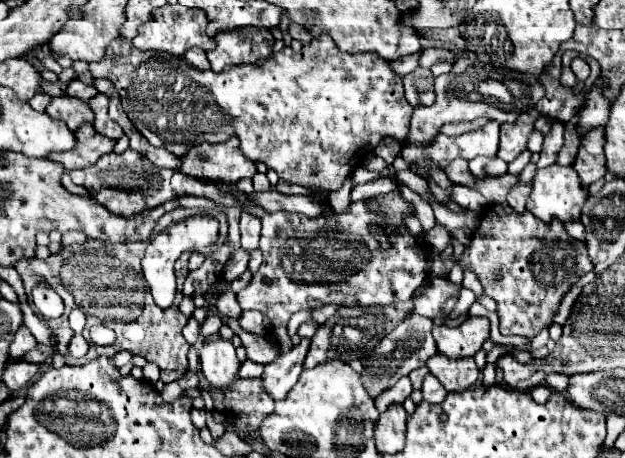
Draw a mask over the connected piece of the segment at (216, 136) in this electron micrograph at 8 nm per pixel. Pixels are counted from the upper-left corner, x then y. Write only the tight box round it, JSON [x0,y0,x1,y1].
[89,34,413,190]

